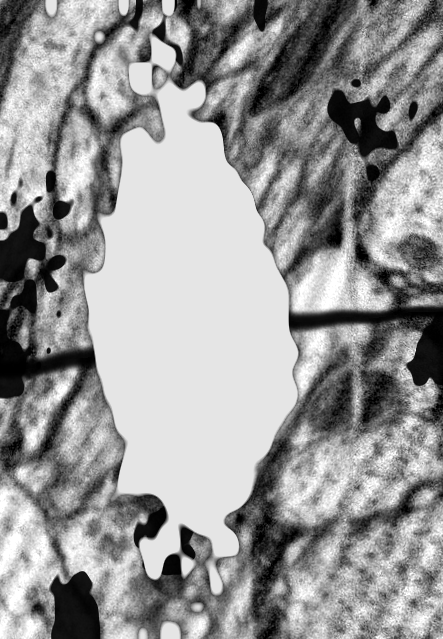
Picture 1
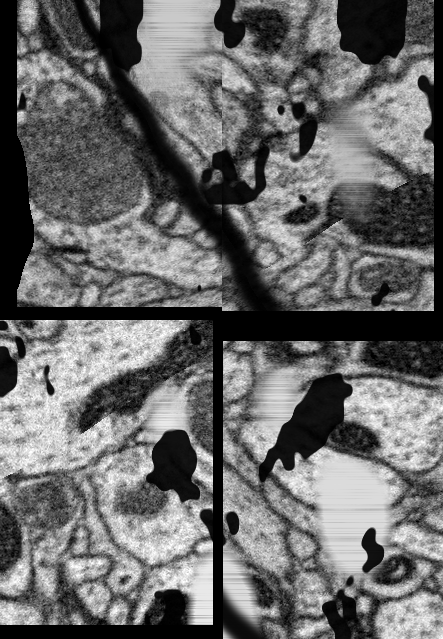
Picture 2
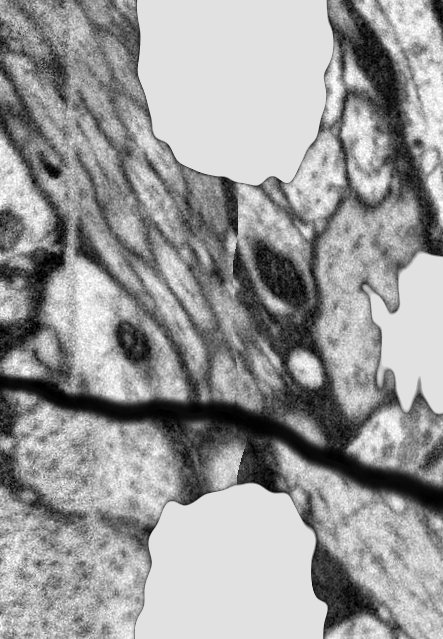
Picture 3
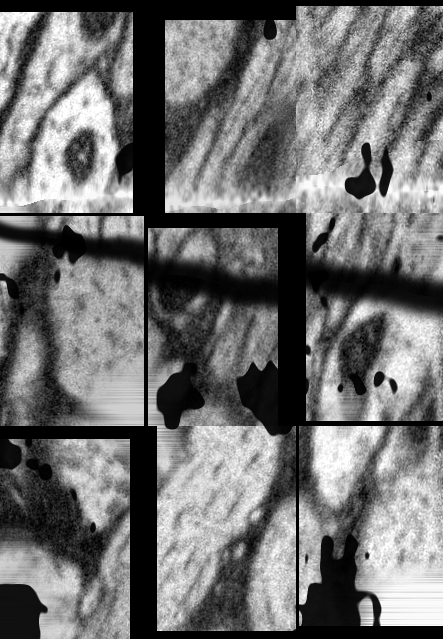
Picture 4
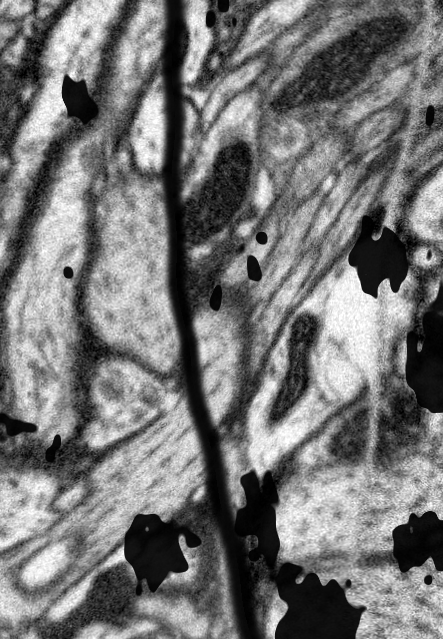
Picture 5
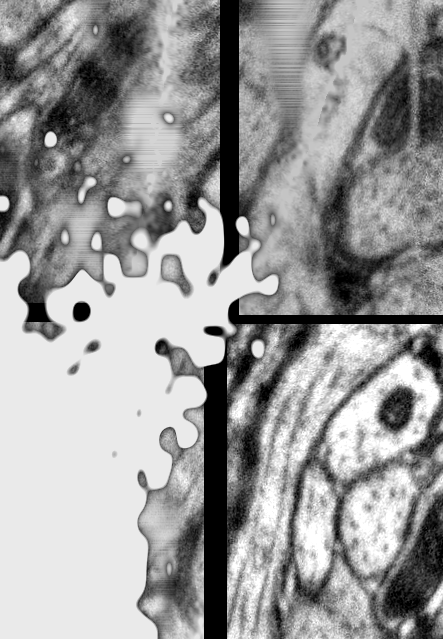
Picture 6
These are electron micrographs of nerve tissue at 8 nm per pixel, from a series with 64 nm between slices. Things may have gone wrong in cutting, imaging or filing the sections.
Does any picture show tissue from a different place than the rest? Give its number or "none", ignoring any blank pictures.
2

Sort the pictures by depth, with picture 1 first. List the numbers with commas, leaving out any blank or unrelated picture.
1, 6, 5, 4, 3

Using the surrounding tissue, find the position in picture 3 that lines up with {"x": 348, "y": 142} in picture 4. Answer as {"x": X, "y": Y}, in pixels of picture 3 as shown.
{"x": 42, "y": 68}

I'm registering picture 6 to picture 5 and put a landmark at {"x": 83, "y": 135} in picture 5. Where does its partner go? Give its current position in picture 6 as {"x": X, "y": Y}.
{"x": 251, "y": 538}

